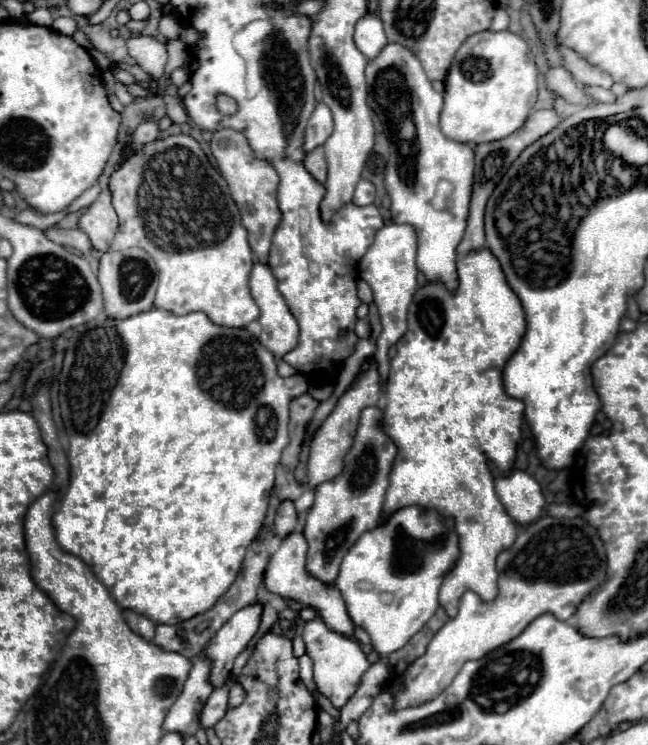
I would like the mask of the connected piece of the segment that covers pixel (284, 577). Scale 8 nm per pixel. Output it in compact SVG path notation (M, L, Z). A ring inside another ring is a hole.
M292 532L290 536L286 536L282 540L282 546L270 558L266 574L264 574L266 590L272 592L272 594L278 594L282 598L290 598L290 600L296 600L300 604L312 606L316 610L316 614L324 620L324 624L332 632L338 632L342 636L352 638L354 636L354 622L346 614L346 602L344 602L340 590L334 584L324 584L322 580L318 580L314 576L308 576L308 570L306 570L306 548L308 548L308 544L306 544L306 540L304 540L304 536L300 532Z

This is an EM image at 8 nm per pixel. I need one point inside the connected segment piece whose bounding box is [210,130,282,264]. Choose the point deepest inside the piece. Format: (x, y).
(252, 183)

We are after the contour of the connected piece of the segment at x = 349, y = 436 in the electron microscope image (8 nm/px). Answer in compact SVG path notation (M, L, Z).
M372 360L372 366L368 372L362 372L354 384L348 388L348 392L344 392L344 396L338 400L336 408L332 410L332 414L322 422L320 430L316 432L312 444L310 444L310 456L308 456L308 486L312 490L316 490L318 484L332 480L334 476L338 476L338 472L342 472L344 468L344 456L350 450L352 442L354 442L354 434L358 428L358 418L360 412L370 406L376 404L380 396L380 376L376 370L376 364Z

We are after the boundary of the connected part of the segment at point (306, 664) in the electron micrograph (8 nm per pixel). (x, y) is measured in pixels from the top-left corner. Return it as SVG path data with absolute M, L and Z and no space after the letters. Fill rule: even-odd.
M300 656L300 676L302 676L302 682L308 686L308 690L316 690L316 684L310 674L310 656Z

